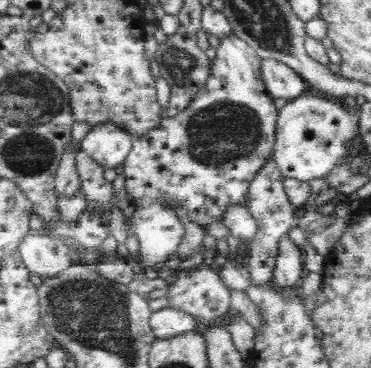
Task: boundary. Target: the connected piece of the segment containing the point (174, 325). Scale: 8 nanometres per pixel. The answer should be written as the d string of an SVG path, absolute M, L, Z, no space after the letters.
M163 307L152 313L151 327L158 339L178 337L179 334L194 330L199 332L202 328L195 315L170 307Z

